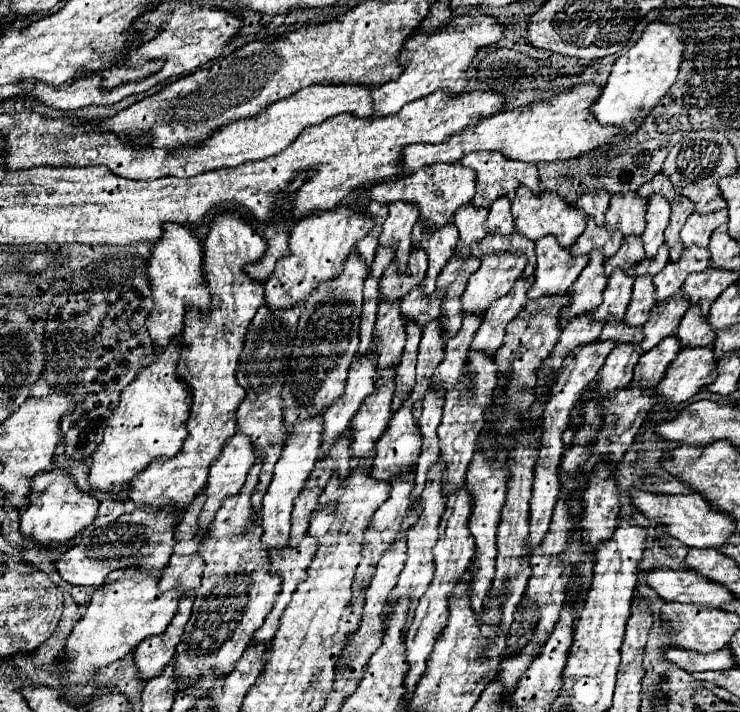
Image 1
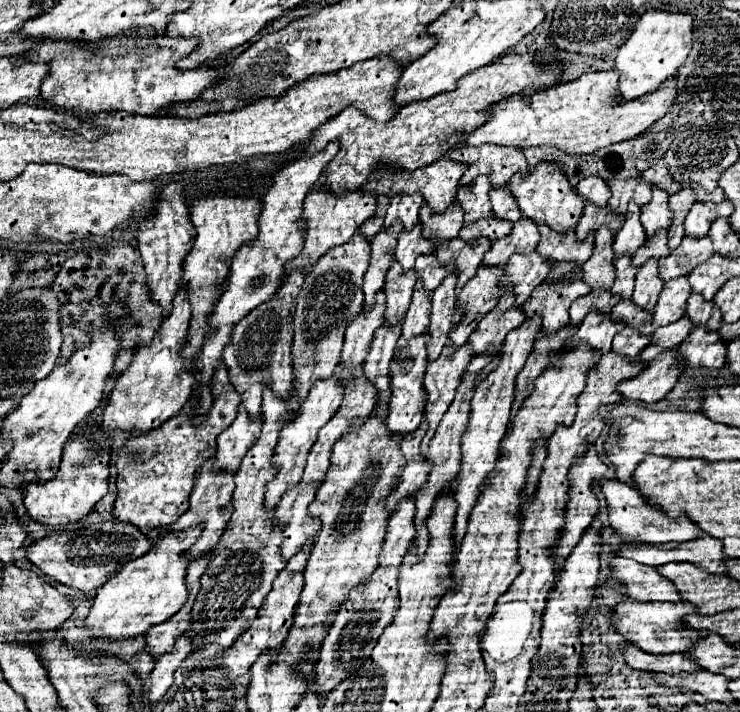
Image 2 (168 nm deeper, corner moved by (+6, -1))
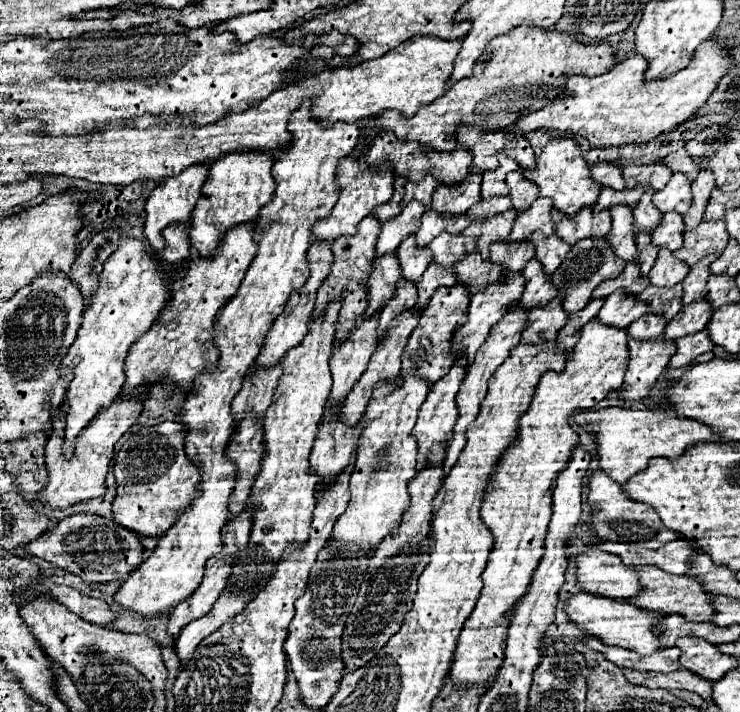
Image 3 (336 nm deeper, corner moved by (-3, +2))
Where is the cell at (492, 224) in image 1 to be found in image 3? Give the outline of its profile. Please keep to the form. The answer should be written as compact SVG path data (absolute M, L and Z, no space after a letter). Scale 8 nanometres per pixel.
M510 172L506 176L506 184L510 188L510 198L518 214L528 210L528 206L538 198L538 188L532 186L532 182L522 176L522 172Z

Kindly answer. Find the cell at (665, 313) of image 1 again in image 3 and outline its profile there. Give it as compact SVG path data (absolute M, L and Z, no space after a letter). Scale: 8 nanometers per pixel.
M706 256L704 260L700 260L696 266L690 268L690 272L686 274L686 278L682 280L682 288L684 288L684 296L682 296L682 306L688 306L688 304L694 304L694 302L700 302L704 300L704 296L708 294L708 288L706 288L706 282L708 282L708 276L710 276L710 264L716 256Z

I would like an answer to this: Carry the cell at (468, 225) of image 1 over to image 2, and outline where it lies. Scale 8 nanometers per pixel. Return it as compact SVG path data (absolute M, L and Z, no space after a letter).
M479 175L471 185L459 187L457 203L465 211L465 225L471 225L471 223L475 223L481 217L489 217L491 215L489 189L491 189L491 183L489 183L487 175Z

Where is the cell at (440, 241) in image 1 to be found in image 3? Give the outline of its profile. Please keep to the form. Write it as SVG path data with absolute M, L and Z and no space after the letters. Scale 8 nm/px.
M470 174L456 188L438 186L432 196L432 210L448 218L458 218L466 214L466 210L480 200L480 182L482 182L480 174Z

